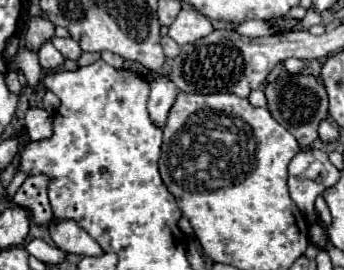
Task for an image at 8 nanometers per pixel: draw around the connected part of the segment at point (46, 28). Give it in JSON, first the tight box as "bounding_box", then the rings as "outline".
{"bounding_box":[25,16,55,52],"outline":[[[33,16],[29,20],[27,26],[27,34],[25,34],[25,46],[33,52],[39,50],[39,46],[43,44],[43,40],[51,40],[55,36],[55,26],[43,18],[43,16]]]}

